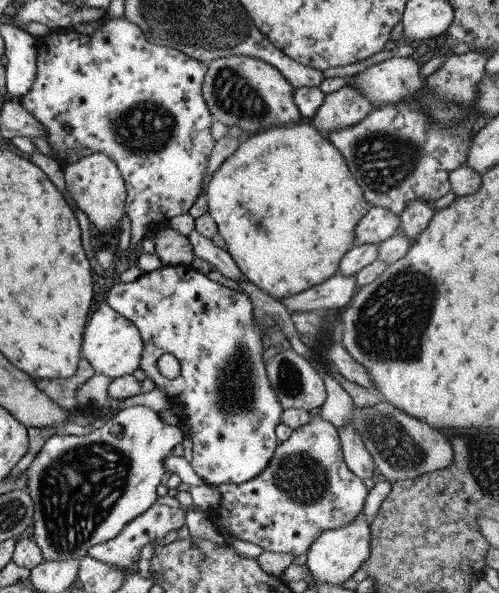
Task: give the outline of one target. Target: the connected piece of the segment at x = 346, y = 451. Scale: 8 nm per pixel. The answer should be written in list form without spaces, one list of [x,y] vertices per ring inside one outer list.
[[[351,424],[343,425],[341,429],[336,429],[336,431],[339,441],[341,441],[341,453],[347,469],[360,480],[371,479],[374,463],[359,434],[355,433]]]

